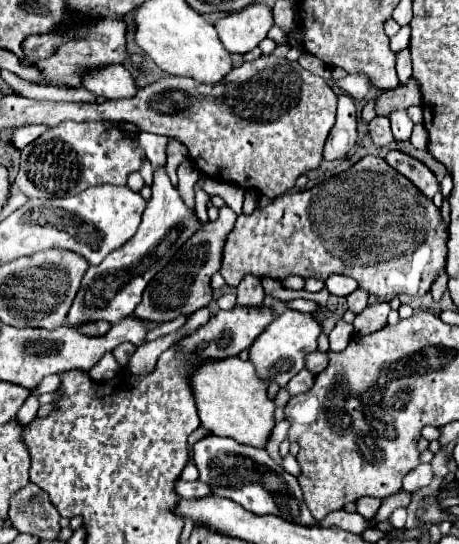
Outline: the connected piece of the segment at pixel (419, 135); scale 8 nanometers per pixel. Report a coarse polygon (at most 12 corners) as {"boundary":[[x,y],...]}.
{"boundary":[[423,124],[413,128],[411,144],[427,148],[427,130]]}

